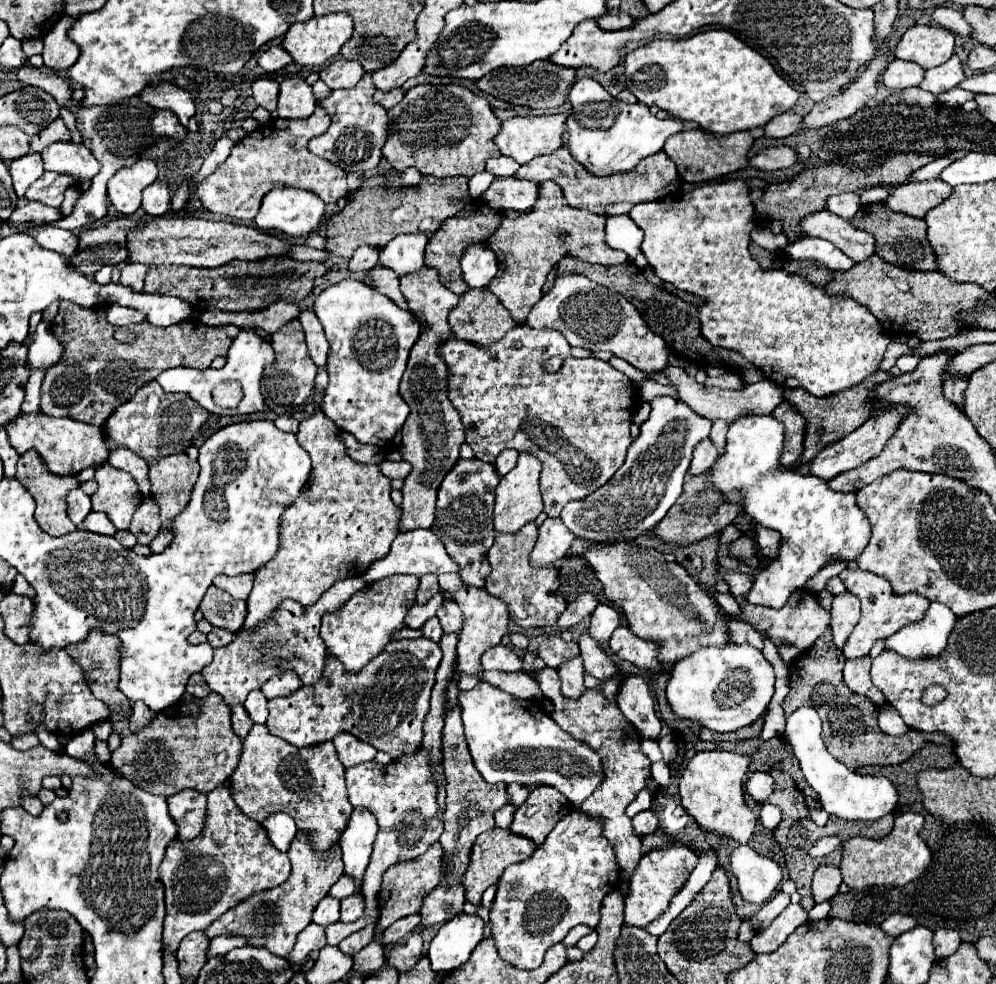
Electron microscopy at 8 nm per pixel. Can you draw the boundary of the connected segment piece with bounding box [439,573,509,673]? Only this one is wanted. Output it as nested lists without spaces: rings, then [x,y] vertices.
[[[445,573],[439,575],[439,587],[443,591],[451,591],[455,603],[463,611],[463,631],[459,634],[457,644],[457,669],[461,673],[481,673],[479,657],[489,649],[495,647],[501,637],[507,633],[507,623],[509,623],[509,611],[507,605],[493,595],[489,595],[485,589],[475,589],[475,587],[463,587],[461,577],[457,573]]]

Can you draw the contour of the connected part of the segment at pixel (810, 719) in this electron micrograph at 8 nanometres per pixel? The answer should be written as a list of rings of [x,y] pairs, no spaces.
[[[801,707],[795,713],[787,717],[785,727],[785,739],[791,745],[793,753],[799,759],[801,771],[807,779],[807,783],[817,791],[821,807],[835,817],[843,819],[867,819],[875,821],[881,819],[887,813],[893,813],[899,801],[895,785],[887,777],[879,775],[859,775],[855,771],[849,771],[843,763],[835,761],[835,757],[829,755],[823,739],[821,739],[821,719],[815,709]]]

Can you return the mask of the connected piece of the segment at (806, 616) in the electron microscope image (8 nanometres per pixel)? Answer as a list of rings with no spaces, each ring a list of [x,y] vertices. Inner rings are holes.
[[[799,589],[791,593],[791,599],[781,609],[773,607],[761,607],[761,605],[749,605],[745,599],[739,599],[743,609],[743,621],[751,623],[757,631],[765,631],[775,645],[789,643],[797,645],[799,649],[809,649],[817,637],[821,637],[829,629],[829,611],[825,607],[819,607],[819,601],[815,599],[815,593]]]

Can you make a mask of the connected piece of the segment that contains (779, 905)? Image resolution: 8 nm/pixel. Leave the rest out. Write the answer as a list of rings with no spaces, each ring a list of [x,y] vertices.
[[[779,891],[773,899],[769,899],[755,915],[751,915],[749,919],[745,919],[749,925],[751,925],[751,929],[753,931],[763,931],[763,929],[767,929],[769,925],[771,925],[771,921],[785,909],[789,905],[789,895],[787,893],[783,893],[783,891]]]

